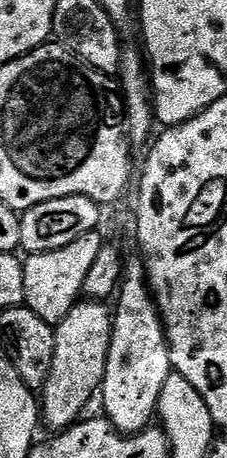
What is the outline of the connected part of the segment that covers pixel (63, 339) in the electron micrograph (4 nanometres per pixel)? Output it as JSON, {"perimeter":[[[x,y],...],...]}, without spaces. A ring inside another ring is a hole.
{"perimeter":[[[93,298],[74,305],[73,310],[54,328],[52,370],[40,390],[40,412],[54,430],[65,430],[79,419],[90,399],[99,395],[108,362],[114,317],[105,303]]]}

